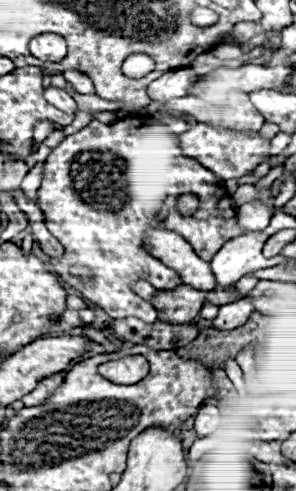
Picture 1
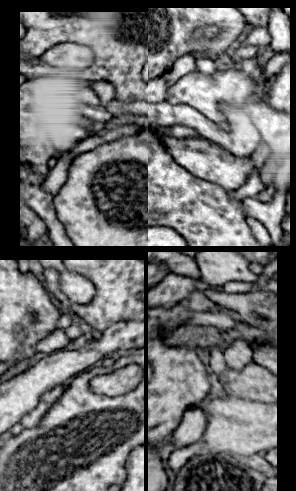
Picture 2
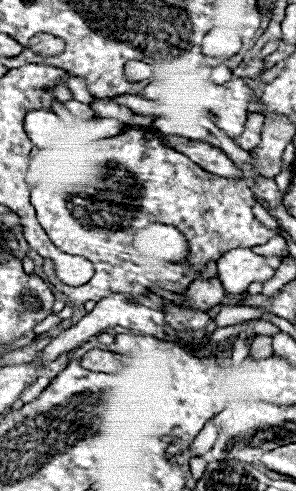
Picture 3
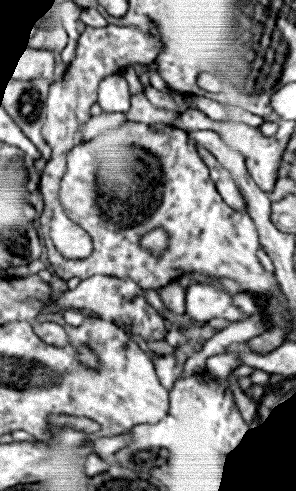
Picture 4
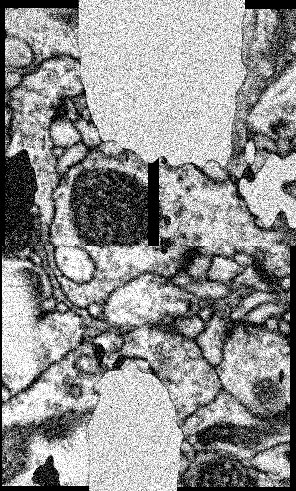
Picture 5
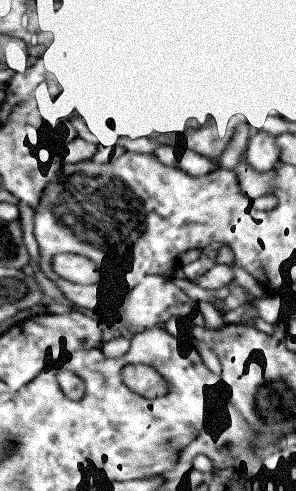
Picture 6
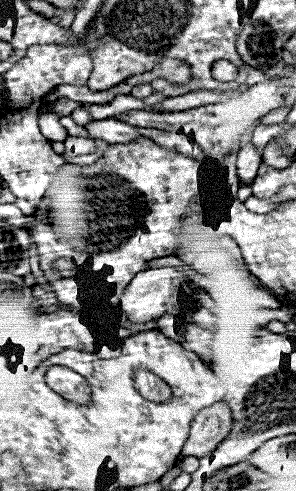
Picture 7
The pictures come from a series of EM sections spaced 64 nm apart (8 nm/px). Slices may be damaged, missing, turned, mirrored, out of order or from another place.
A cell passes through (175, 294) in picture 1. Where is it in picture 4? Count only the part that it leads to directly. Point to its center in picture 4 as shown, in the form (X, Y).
(173, 298)

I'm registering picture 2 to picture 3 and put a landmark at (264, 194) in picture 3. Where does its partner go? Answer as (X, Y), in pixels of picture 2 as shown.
(263, 204)

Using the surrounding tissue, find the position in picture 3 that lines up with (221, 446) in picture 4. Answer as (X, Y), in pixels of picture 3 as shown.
(290, 399)

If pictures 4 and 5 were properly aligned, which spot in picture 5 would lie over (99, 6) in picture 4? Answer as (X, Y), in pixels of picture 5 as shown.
(9, 66)

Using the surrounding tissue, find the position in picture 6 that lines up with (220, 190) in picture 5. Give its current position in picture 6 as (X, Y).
(211, 188)

